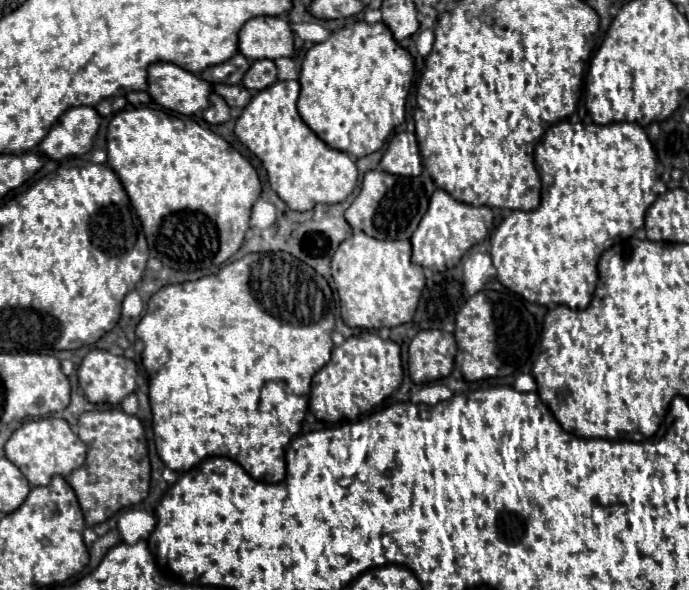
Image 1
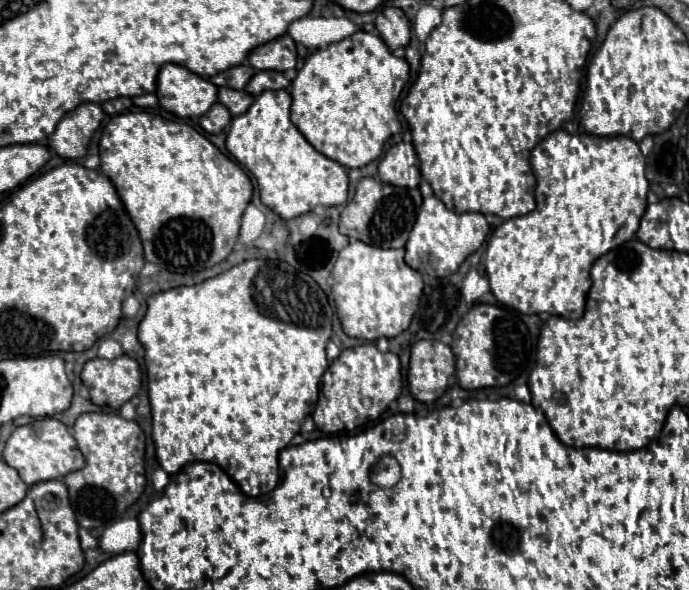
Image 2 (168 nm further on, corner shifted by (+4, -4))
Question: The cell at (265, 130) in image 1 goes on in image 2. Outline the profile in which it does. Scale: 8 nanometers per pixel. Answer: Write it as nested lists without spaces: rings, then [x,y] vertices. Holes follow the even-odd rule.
[[[286,90],[262,92],[254,104],[232,120],[226,148],[258,180],[262,202],[284,220],[302,216],[316,206],[342,206],[348,198],[348,172],[336,160],[314,150],[290,122],[292,98]]]

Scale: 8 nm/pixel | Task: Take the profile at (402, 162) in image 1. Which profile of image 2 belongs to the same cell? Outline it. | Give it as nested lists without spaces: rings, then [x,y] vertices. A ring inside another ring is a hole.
[[[412,143],[394,144],[378,166],[382,182],[403,188],[417,188],[421,182],[418,158]]]

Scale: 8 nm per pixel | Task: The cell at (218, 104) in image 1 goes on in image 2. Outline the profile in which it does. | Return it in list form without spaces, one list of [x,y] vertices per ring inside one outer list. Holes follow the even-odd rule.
[[[216,102],[216,104],[200,118],[200,126],[202,126],[208,134],[220,134],[230,122],[232,122],[232,114],[230,114],[228,108],[224,108],[220,102]]]

